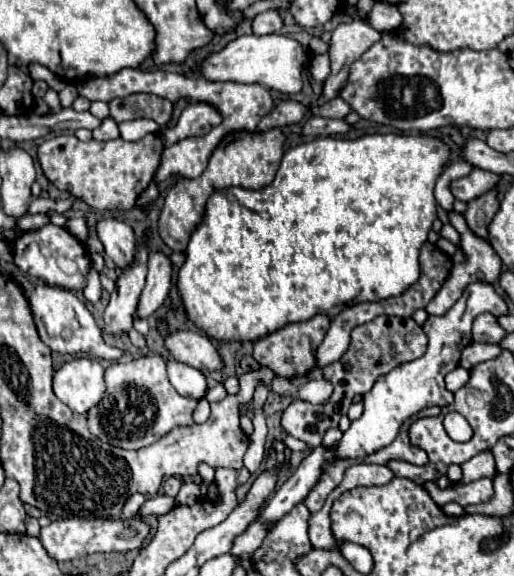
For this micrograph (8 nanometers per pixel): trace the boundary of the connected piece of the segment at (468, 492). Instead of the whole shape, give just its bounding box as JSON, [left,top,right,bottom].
[423,478,493,506]

